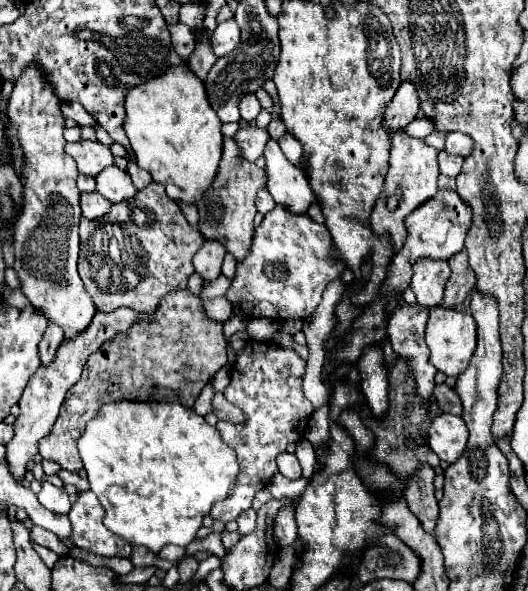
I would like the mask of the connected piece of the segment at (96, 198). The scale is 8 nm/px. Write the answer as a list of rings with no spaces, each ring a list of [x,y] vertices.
[[[82,192],[80,208],[82,208],[82,216],[88,216],[90,220],[94,220],[108,214],[112,208],[112,202],[104,200],[104,196],[100,196],[98,192]]]

